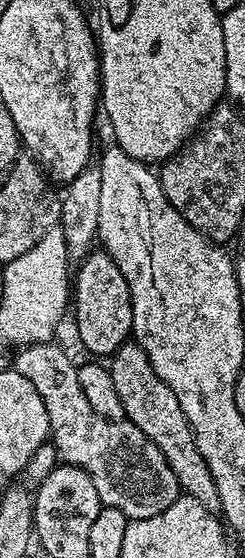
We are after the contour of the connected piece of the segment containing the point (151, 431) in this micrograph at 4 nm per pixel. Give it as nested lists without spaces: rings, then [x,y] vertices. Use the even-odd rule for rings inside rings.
[[[136,342],[121,344],[109,357],[108,367],[112,374],[112,382],[116,382],[116,394],[120,394],[120,402],[125,419],[131,420],[164,454],[168,466],[172,466],[172,474],[176,474],[181,491],[185,495],[200,502],[210,513],[221,513],[220,493],[216,490],[216,482],[212,478],[212,470],[204,462],[200,450],[194,441],[188,418],[184,410],[180,410],[180,402],[176,402],[176,394],[168,390],[168,382],[152,370],[152,362],[148,362],[148,354]]]

